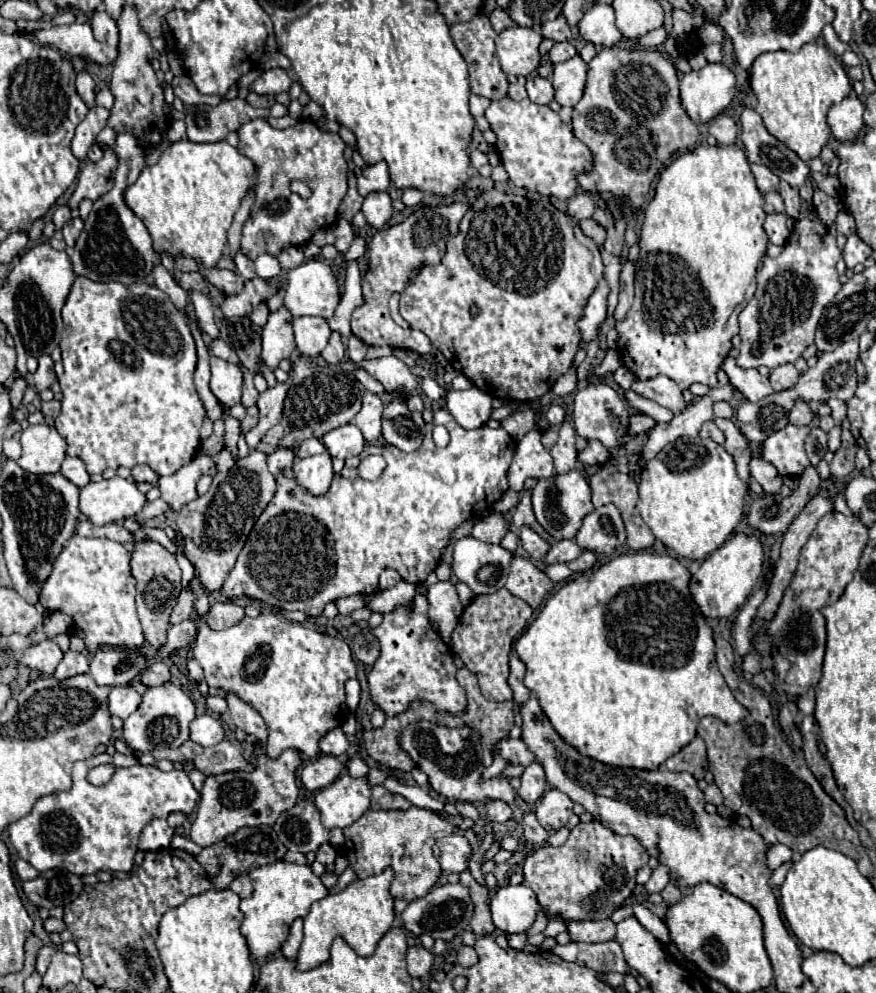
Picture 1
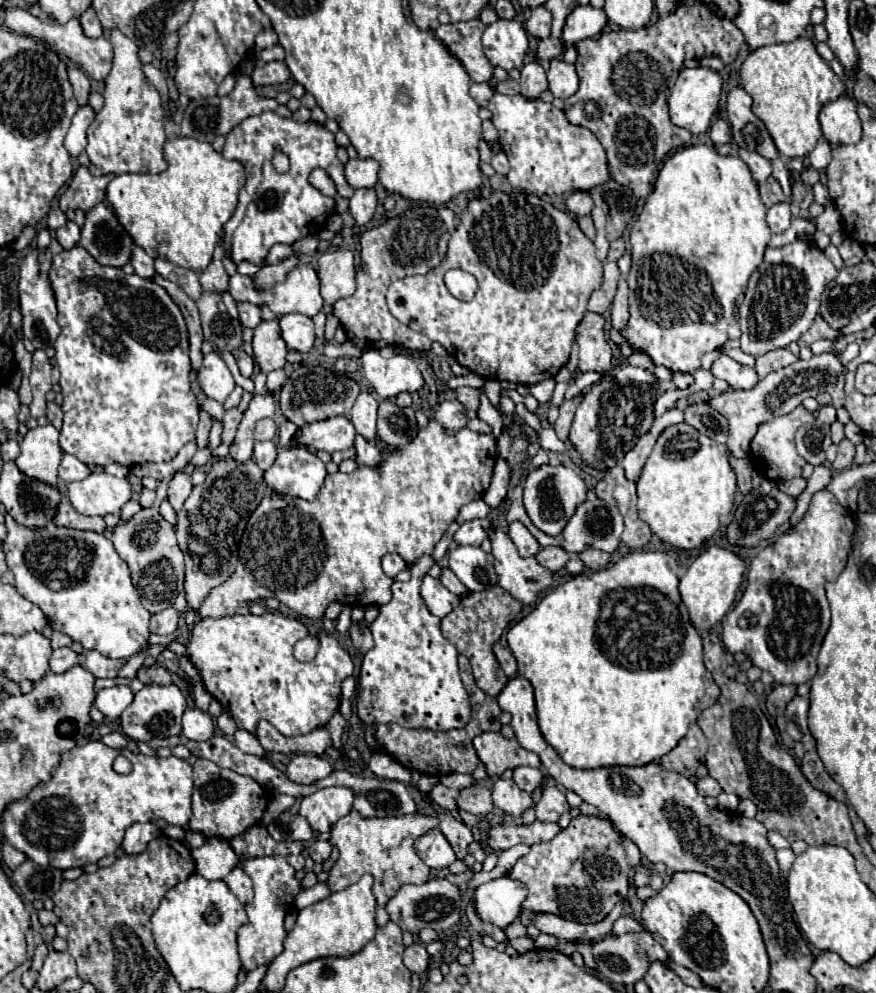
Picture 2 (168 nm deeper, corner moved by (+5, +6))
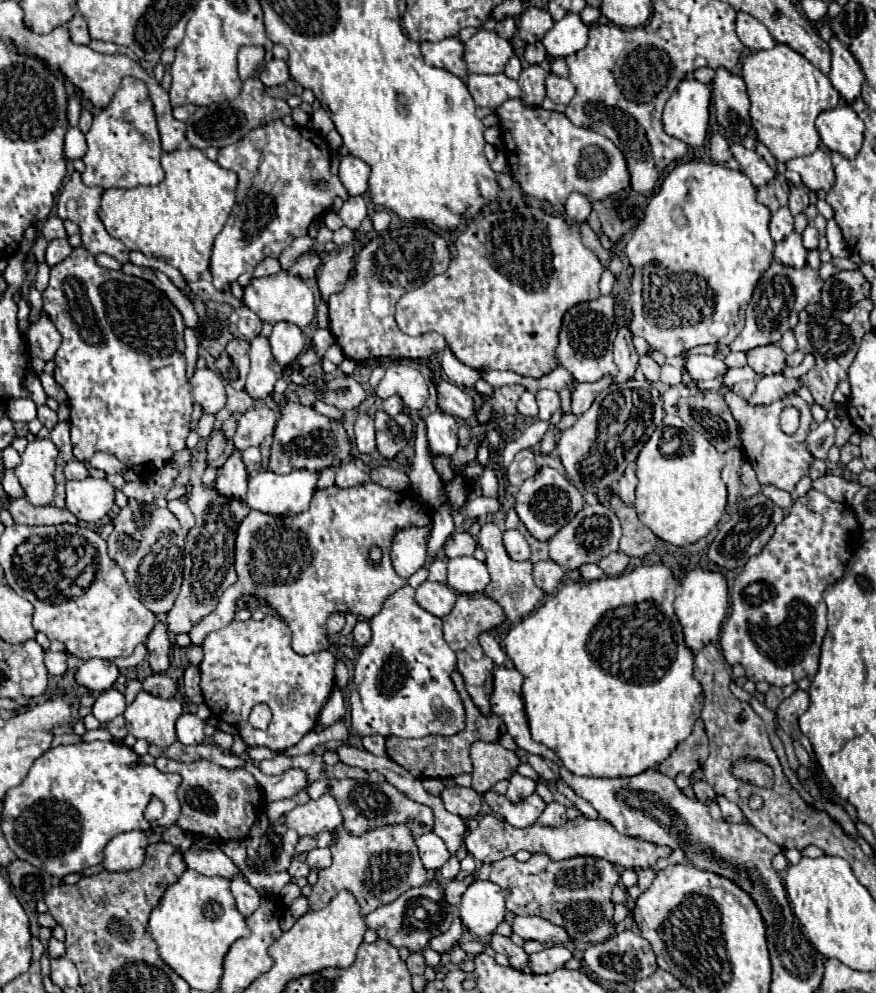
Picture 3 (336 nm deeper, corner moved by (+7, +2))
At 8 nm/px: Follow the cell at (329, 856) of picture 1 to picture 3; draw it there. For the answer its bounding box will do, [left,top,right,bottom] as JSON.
[306,849,332,869]

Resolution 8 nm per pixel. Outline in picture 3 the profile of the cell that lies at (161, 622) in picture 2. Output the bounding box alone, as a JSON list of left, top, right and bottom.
[146,621,170,673]

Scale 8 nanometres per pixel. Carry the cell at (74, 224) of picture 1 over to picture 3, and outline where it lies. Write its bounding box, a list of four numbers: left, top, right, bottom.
[46,237,72,267]

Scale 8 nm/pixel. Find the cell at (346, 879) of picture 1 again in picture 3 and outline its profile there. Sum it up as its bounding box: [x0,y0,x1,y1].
[288,895,310,917]

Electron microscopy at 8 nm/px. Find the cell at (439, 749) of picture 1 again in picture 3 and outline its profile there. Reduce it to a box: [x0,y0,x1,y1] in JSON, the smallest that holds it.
[484,791,546,827]

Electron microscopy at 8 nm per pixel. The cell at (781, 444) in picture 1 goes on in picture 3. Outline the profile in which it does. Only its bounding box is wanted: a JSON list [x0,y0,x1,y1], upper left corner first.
[724,391,814,493]

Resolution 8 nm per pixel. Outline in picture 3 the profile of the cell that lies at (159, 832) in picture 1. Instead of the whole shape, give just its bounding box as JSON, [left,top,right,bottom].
[104,831,148,871]

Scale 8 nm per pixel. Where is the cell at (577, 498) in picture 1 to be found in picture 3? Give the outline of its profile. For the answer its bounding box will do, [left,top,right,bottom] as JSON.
[516,467,584,541]

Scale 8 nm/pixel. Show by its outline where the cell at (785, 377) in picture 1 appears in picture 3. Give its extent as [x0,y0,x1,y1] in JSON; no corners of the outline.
[746,345,786,375]

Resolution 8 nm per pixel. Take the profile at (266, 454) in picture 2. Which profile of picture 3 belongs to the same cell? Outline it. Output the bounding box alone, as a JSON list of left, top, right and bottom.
[242,447,262,473]

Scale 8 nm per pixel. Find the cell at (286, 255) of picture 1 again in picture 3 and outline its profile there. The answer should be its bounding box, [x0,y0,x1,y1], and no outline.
[254,257,282,277]

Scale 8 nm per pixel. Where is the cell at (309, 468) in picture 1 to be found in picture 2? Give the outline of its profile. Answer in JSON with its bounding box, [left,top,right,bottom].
[264,447,326,501]

